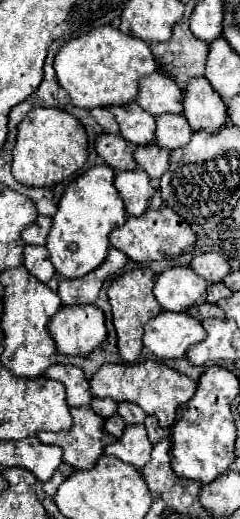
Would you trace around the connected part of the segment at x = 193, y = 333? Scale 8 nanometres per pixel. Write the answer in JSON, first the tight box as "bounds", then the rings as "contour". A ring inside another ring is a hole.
{"bounds":[143,311,205,359],"contour":[[[161,311],[147,321],[143,333],[143,345],[161,359],[181,359],[185,351],[203,341],[205,329],[187,313]]]}

